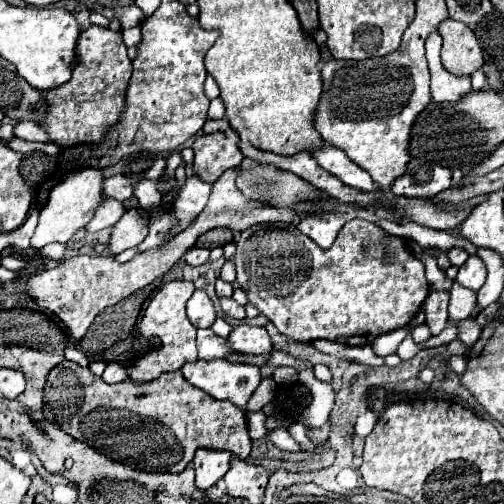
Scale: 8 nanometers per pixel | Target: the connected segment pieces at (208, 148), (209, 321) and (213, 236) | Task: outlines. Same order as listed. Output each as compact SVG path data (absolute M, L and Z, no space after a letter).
M204 134L194 142L194 170L204 180L214 184L224 170L236 168L242 162L240 148L224 134Z
M196 290L188 300L188 318L196 328L210 328L216 320L216 308L204 290Z
M216 228L207 233L196 242L196 246L204 246L204 248L216 248L216 246L224 246L233 240L233 232L227 228Z

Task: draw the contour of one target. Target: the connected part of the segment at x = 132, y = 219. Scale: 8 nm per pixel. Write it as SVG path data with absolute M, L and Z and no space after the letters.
M128 210L112 228L108 250L120 254L128 248L136 248L148 234L148 216L142 210Z

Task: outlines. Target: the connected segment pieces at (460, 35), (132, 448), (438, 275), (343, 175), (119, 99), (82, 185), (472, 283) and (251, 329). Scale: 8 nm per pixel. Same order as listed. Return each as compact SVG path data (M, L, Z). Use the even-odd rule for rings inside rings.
M446 18L438 26L444 46L442 46L442 66L454 76L472 76L482 68L484 56L474 32L452 18Z
M64 360L48 376L46 390L44 390L44 402L72 402L72 410L76 412L76 418L72 422L72 432L74 432L72 438L76 438L100 452L106 452L106 456L110 456L110 452L112 452L110 458L114 458L116 462L122 462L126 466L156 466L156 472L178 474L194 460L196 448L228 450L242 460L250 454L246 412L240 408L234 408L234 404L216 400L216 398L208 396L208 392L188 384L188 380L184 380L180 370L166 372L148 384L130 384L130 382L106 384L100 376L92 374L88 368L82 368L74 362Z
M426 248L426 250L424 250L424 258L422 258L422 262L424 262L424 266L426 266L428 284L430 284L430 288L432 288L434 292L450 292L454 280L446 276L446 270L440 270L440 268L438 268L436 258L434 258L432 252L436 252L436 250L434 250L434 248Z
M332 144L322 146L320 150L312 152L312 156L318 160L318 164L328 170L330 174L334 174L336 178L340 178L344 184L362 190L362 192L380 192L380 186L370 178L370 174L362 168L358 168L358 164L354 164L340 148L334 148Z
M90 26L78 40L78 66L72 78L50 92L44 92L48 102L48 116L42 128L58 146L74 146L84 142L98 142L106 136L106 128L116 124L124 112L126 88L132 76L132 62L122 42L122 32Z
M84 168L80 172L72 172L70 176L62 178L62 182L58 182L50 190L50 198L40 212L40 220L30 246L38 250L50 242L66 244L80 228L84 228L92 220L94 210L102 204L102 182L104 182L104 176L96 168Z
M470 256L466 260L466 264L460 266L456 282L460 286L464 286L464 288L470 288L470 290L478 292L486 282L486 266L484 266L484 262L478 256Z
M240 324L230 334L230 344L246 354L268 354L272 352L272 340L266 328Z

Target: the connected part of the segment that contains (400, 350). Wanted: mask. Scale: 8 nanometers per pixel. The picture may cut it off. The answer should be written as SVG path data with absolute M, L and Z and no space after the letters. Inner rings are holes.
M408 334L408 336L400 342L400 346L396 348L396 352L394 352L394 354L398 354L402 360L408 360L408 358L416 356L418 352L420 352L420 346L412 340L412 334Z

